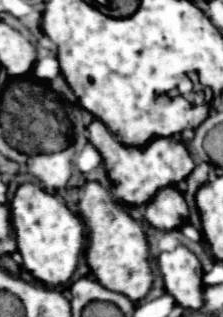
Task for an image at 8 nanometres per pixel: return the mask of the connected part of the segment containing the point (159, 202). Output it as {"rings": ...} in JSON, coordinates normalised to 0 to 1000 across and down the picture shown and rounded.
{"rings":[[[771,587],[726,593],[691,618],[691,631],[664,637],[646,688],[664,694],[673,713],[691,713],[709,726],[789,726],[789,719],[825,713],[843,694],[834,631]]]}

